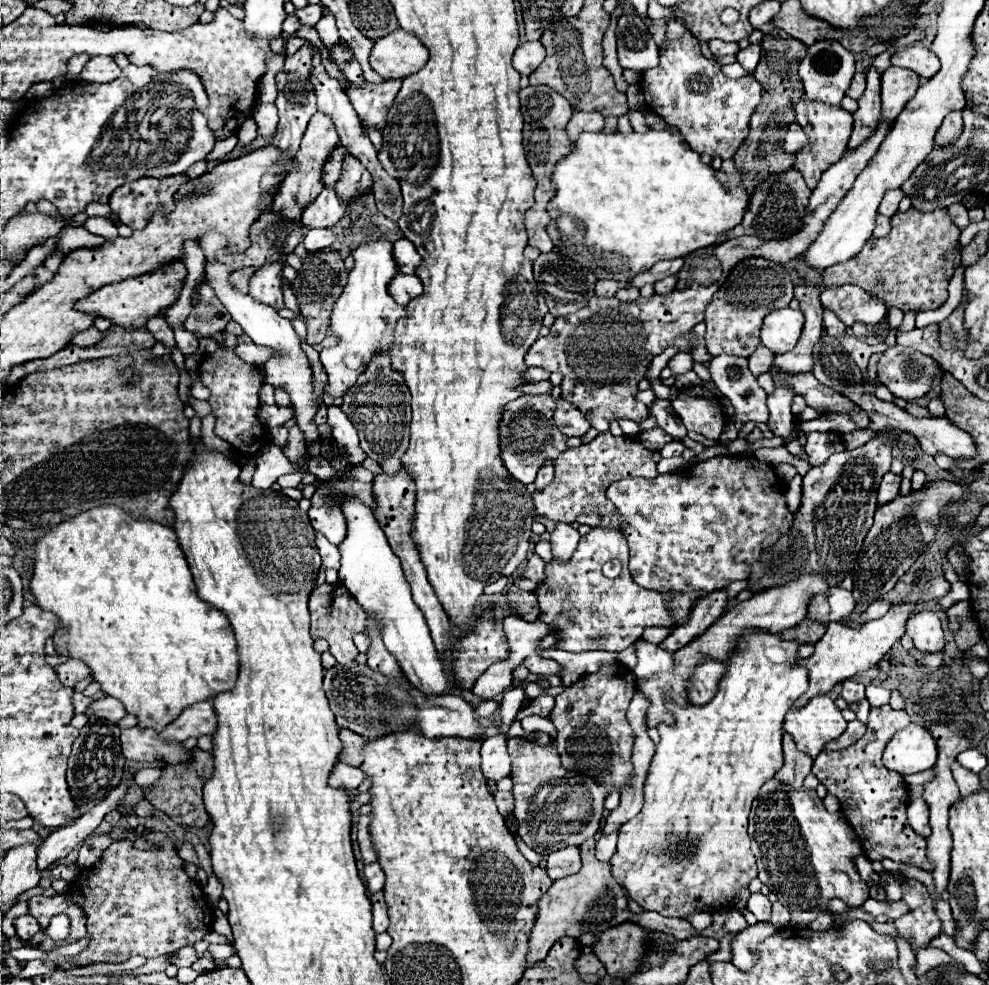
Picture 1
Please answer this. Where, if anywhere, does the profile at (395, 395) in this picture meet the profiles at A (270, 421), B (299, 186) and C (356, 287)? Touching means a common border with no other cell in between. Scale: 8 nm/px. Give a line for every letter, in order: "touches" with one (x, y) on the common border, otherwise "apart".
A: apart
B: apart
C: touches (363, 369)

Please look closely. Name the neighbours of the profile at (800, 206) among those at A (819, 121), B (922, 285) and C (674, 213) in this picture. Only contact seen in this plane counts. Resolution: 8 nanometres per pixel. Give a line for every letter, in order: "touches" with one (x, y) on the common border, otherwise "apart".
A: touches (803, 178)
B: apart
C: touches (738, 224)

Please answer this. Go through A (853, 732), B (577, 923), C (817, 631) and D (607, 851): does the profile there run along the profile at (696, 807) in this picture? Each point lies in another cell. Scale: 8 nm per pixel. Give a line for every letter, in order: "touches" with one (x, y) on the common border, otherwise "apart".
A: apart
B: touches (617, 880)
C: touches (790, 639)
D: touches (616, 846)

